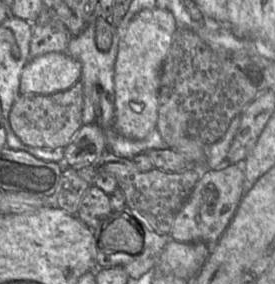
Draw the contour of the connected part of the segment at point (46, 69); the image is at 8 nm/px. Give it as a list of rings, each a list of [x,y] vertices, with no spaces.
[[[47,53],[25,65],[20,95],[51,95],[73,87],[81,78],[82,64],[66,53]]]

